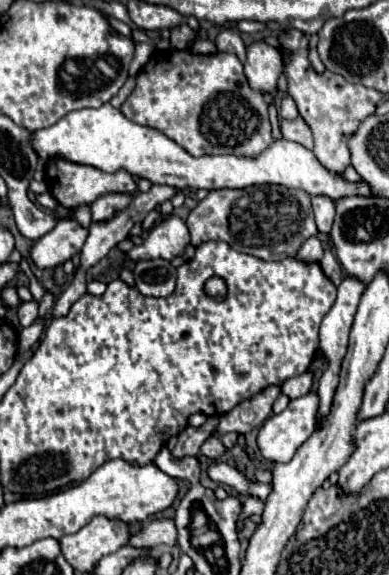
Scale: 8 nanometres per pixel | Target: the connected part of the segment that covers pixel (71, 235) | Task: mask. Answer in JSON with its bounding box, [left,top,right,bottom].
[31,219,89,267]

